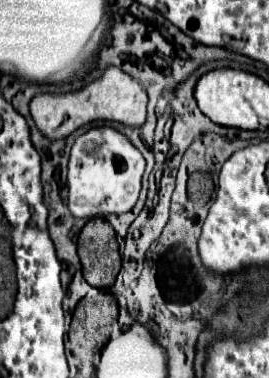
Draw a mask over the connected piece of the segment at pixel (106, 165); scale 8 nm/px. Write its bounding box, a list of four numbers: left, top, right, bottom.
[67,126,145,220]

